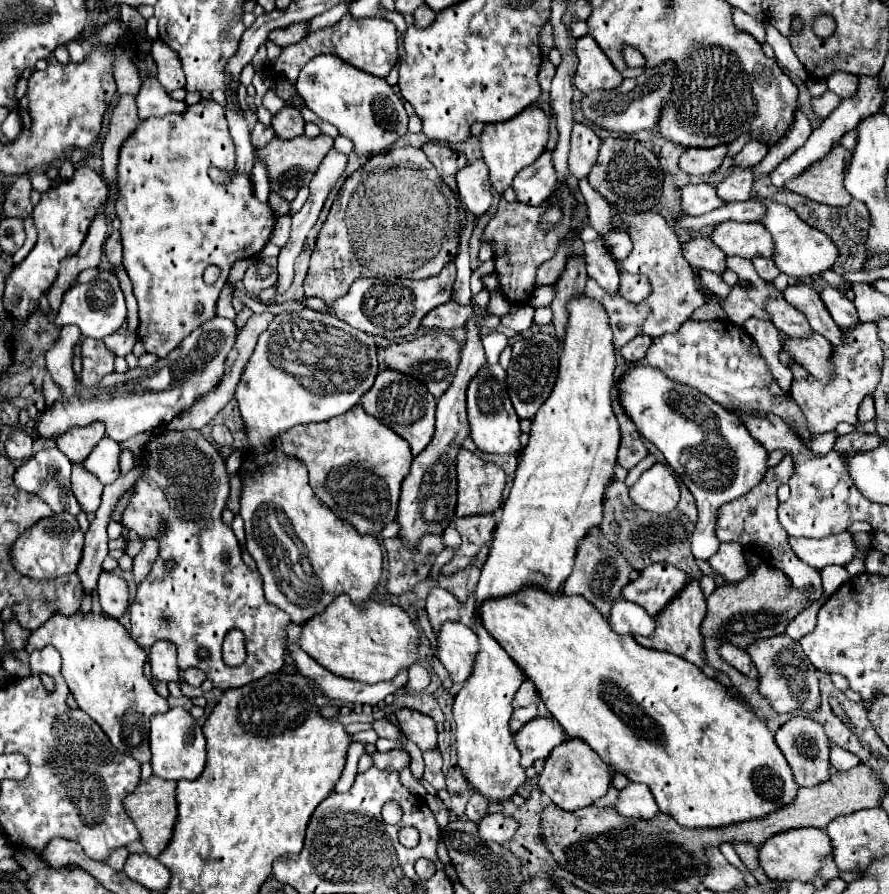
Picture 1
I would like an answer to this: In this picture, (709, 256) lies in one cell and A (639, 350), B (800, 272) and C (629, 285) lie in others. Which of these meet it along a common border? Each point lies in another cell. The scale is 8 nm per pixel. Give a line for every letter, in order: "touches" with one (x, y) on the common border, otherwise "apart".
A: apart
B: apart
C: apart

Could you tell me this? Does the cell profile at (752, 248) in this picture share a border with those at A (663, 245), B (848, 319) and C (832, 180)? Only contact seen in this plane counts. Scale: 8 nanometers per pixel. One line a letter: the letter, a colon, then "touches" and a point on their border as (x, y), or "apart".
A: apart
B: apart
C: apart

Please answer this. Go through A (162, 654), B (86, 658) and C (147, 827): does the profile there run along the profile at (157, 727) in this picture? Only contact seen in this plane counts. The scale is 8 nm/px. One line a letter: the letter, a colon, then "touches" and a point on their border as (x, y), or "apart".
A: apart
B: touches (149, 731)
C: touches (164, 778)

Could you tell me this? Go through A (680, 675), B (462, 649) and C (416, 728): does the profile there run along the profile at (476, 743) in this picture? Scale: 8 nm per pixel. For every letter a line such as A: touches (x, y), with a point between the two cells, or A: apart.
A: touches (501, 647)
B: touches (476, 654)
C: apart

